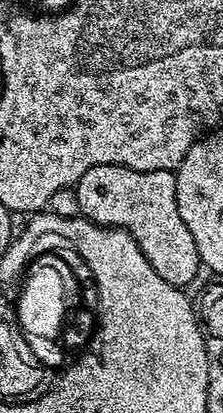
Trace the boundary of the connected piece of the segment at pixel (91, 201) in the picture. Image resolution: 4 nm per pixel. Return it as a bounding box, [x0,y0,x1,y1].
[75,165,203,289]

